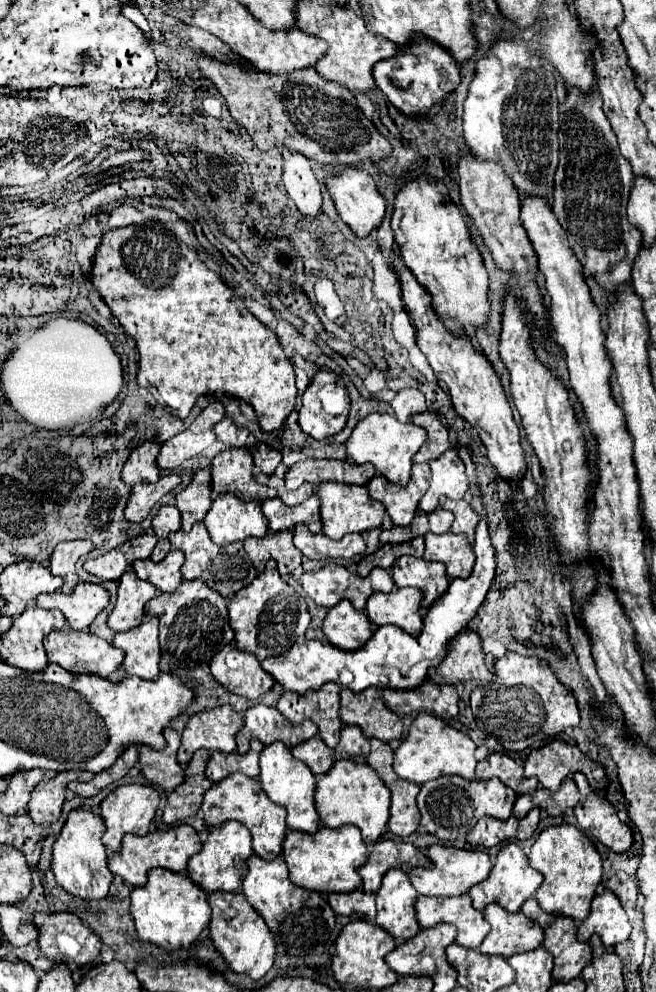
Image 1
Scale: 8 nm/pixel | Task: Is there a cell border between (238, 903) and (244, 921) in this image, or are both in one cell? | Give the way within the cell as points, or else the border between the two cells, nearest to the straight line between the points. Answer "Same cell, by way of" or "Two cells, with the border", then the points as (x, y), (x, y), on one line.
Same cell, by way of (245, 912)

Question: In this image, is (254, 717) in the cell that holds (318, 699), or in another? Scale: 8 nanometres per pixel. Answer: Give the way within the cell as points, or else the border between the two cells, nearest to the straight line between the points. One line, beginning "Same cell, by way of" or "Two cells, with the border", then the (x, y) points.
Two cells, with the border (276, 707), (293, 724), (299, 725), (304, 723), (304, 721), (313, 721), (318, 729), (318, 735)

